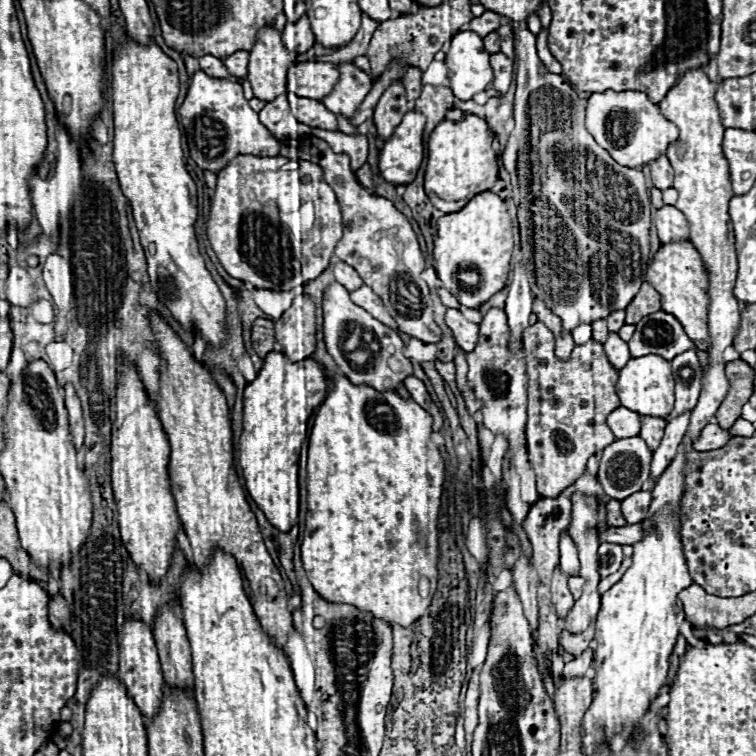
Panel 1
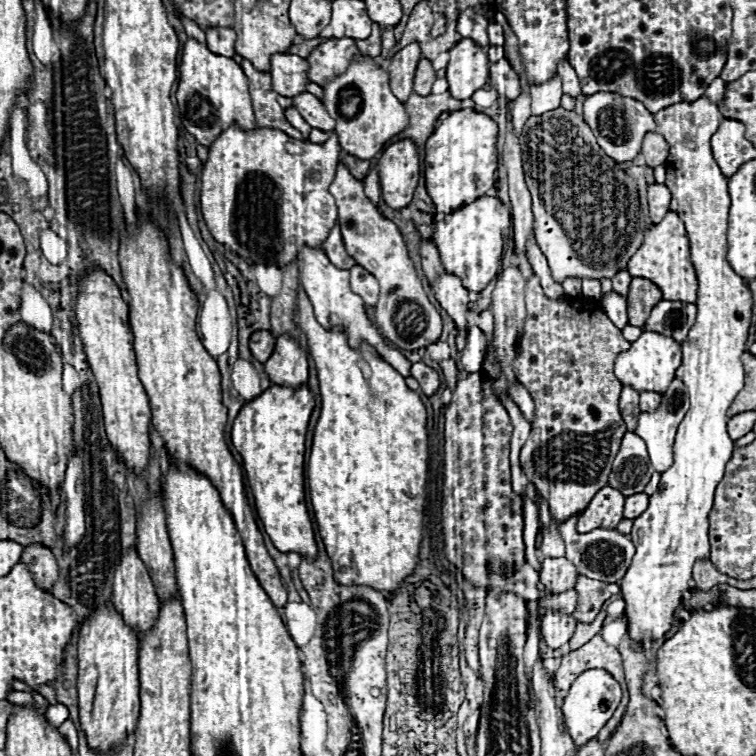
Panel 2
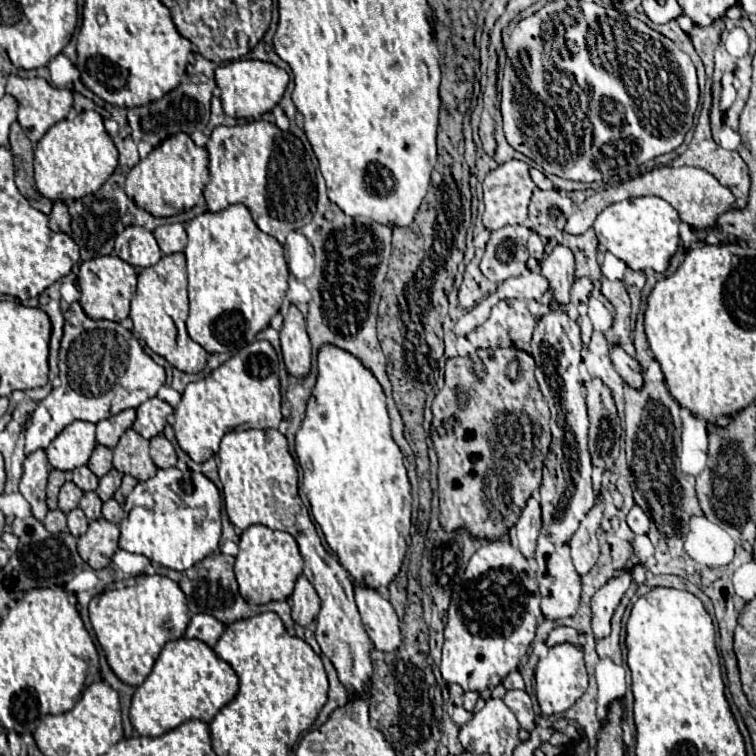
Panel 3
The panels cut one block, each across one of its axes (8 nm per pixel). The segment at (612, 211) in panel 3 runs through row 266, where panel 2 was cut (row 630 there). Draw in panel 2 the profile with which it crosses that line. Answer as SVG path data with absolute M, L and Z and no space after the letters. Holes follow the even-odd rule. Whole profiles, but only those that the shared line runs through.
M704 96L694 102L672 104L654 114L658 124L656 130L670 144L664 184L672 192L670 208L684 220L688 230L692 264L698 274L698 314L688 338L682 342L682 366L676 372L676 378L688 388L690 410L678 426L674 464L662 472L658 492L650 496L646 512L634 520L630 536L636 546L636 556L626 576L620 580L628 630L636 642L648 638L658 640L670 630L682 592L690 588L694 562L710 554L708 514L714 504L716 486L724 478L726 464L734 452L734 440L726 430L726 412L736 394L744 388L740 356L748 340L752 292L748 282L726 262L728 180L720 172L710 150L710 136L718 130L722 118L718 106Z

